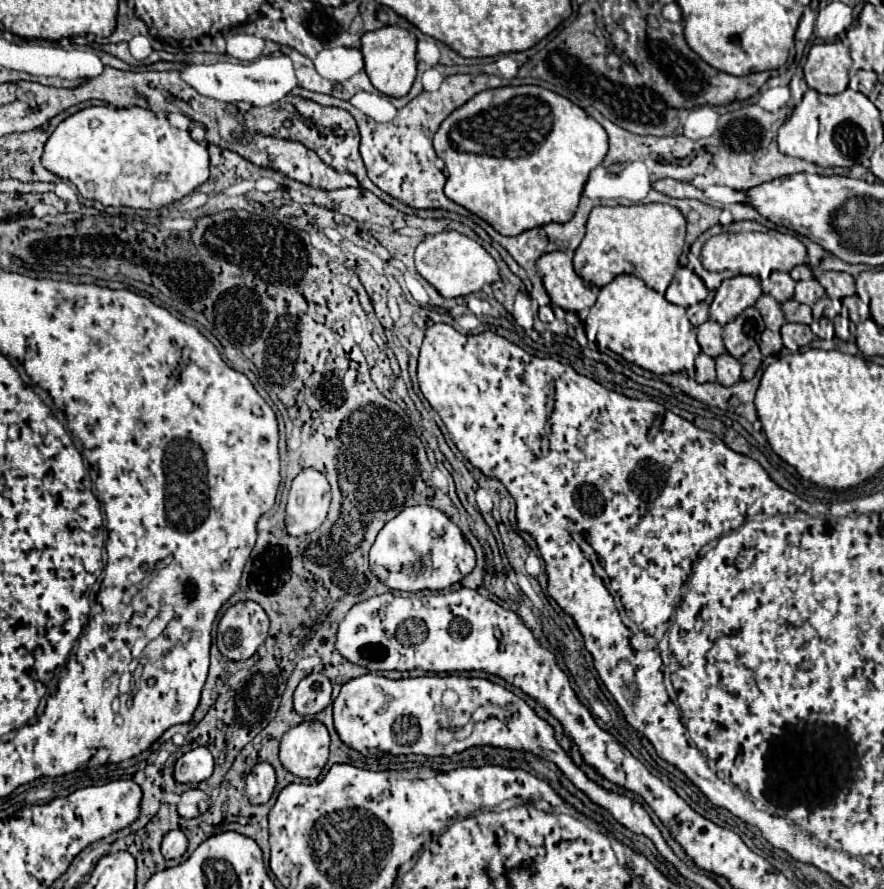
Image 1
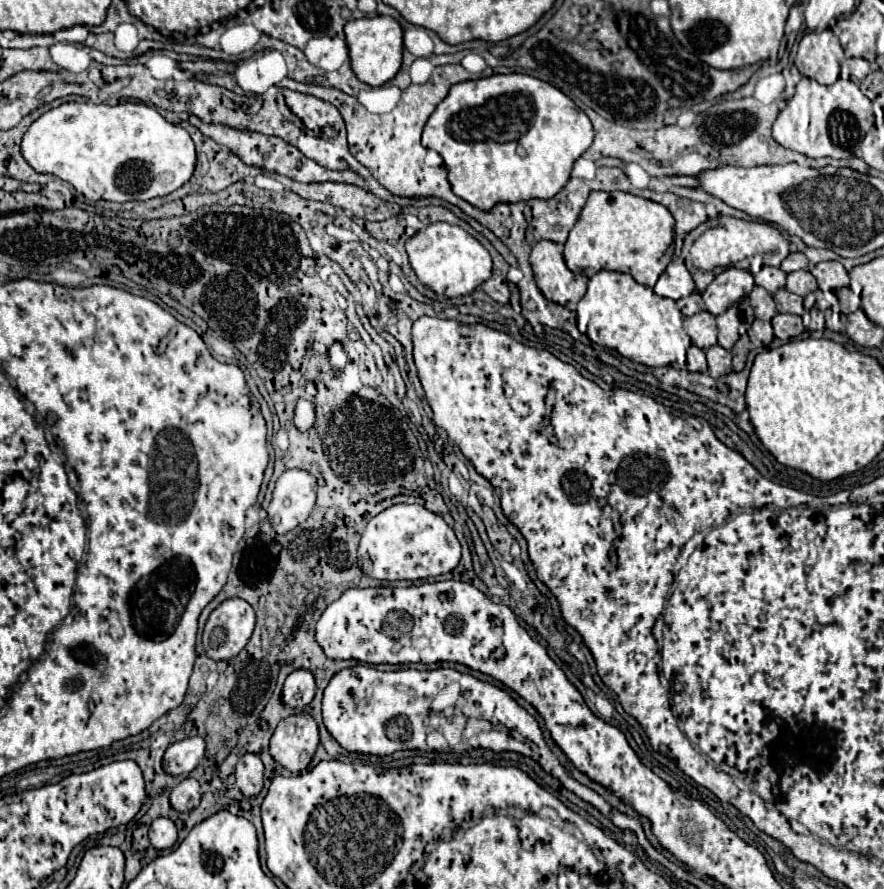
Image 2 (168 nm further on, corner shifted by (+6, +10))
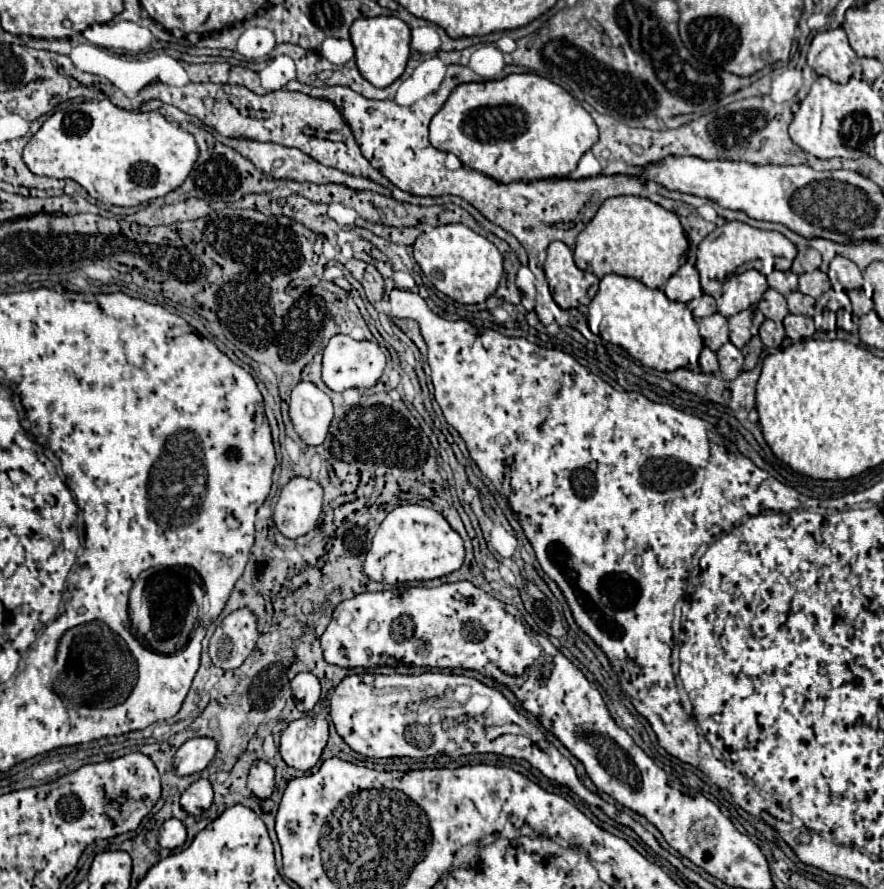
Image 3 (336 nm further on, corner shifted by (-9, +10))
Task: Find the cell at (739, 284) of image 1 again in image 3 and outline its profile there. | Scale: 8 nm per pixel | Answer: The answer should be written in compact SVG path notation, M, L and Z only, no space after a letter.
M755 269L731 275L723 281L723 295L717 301L717 309L723 317L733 317L735 313L759 303L759 297L767 287L765 275Z

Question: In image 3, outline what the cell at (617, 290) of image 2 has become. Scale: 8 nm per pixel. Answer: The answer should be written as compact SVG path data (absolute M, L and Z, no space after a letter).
M615 273L605 275L595 299L588 305L587 322L593 334L623 347L645 367L653 367L657 371L675 371L681 367L699 370L703 339L691 309L685 303L669 301L663 291L649 289L637 279Z

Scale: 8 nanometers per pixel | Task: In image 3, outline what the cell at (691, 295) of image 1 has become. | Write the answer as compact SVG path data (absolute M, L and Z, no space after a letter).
M693 259L681 265L681 269L667 281L665 295L671 301L683 301L683 303L689 303L691 299L697 299L703 295L703 289L699 283L699 271L695 269Z

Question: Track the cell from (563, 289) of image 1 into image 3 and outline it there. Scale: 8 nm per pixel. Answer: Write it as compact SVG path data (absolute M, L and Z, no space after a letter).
M553 241L547 247L543 269L551 295L561 309L589 305L599 289L599 279L575 265L573 251L563 241Z

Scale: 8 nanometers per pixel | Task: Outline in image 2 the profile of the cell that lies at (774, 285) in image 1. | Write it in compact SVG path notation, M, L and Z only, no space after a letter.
M762 267L758 275L754 275L756 285L764 287L768 293L776 293L778 289L784 289L786 285L786 273L778 267Z

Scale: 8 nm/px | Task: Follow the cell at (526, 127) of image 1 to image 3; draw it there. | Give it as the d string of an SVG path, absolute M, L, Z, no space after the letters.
M507 75L505 79L485 83L457 85L441 111L431 119L429 141L435 149L455 153L463 165L497 183L531 183L539 179L561 179L577 169L583 153L599 141L599 129L593 117L559 85L535 75Z

